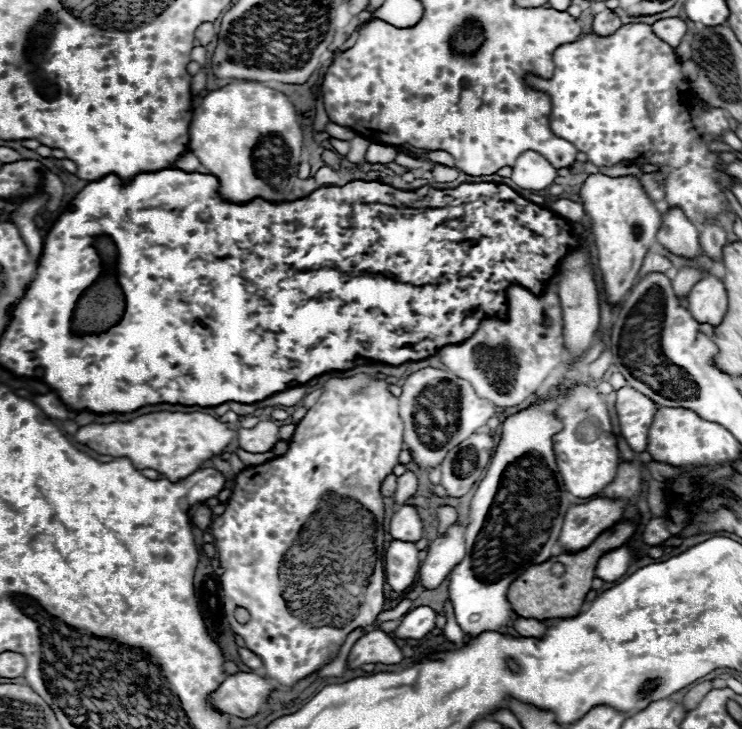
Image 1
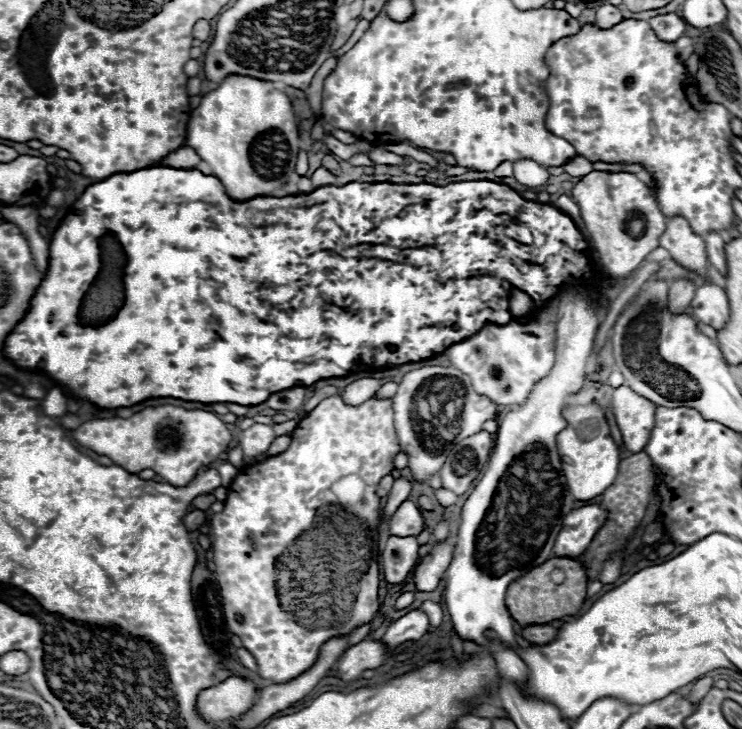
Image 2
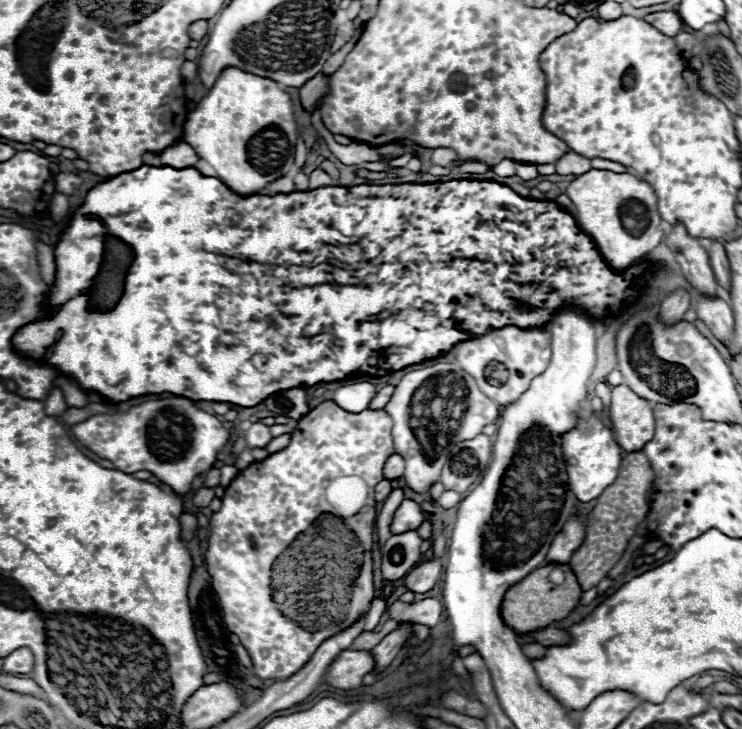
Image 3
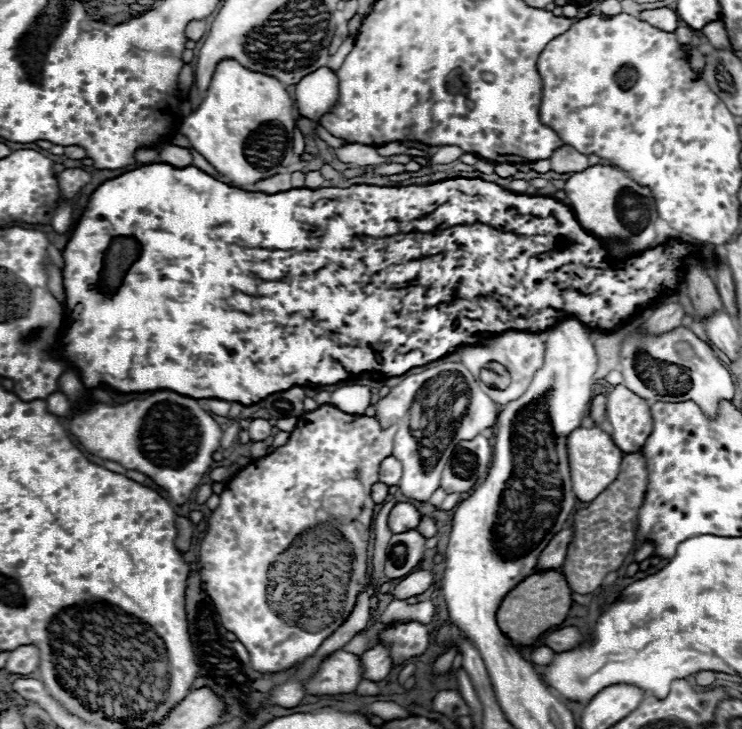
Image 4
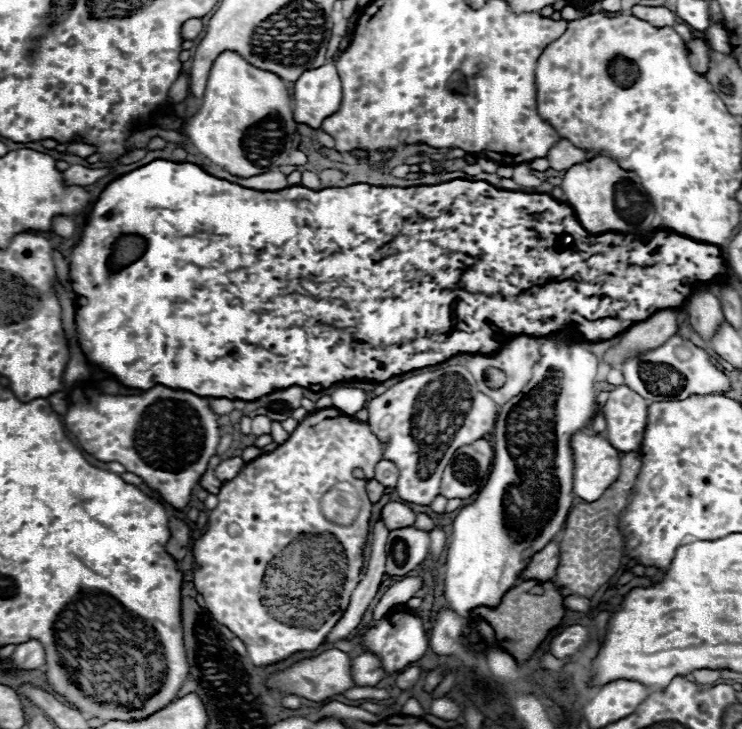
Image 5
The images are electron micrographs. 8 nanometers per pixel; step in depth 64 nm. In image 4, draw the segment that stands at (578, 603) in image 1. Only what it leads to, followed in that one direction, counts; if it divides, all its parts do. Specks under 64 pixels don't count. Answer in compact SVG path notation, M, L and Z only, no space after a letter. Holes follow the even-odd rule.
M556 570L534 572L528 578L524 578L518 586L514 586L510 594L506 594L506 598L502 600L496 612L496 620L498 620L500 630L508 634L518 648L532 646L542 632L550 630L552 626L560 624L566 618L572 604L574 604L572 588L568 586L566 578L560 572Z

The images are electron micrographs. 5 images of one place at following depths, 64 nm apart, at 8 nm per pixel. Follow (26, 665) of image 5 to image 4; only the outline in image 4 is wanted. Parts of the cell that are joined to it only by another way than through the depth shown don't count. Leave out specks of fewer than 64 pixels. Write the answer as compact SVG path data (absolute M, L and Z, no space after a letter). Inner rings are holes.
M28 644L28 646L18 646L16 650L10 652L6 666L8 672L14 674L30 674L38 668L38 648Z

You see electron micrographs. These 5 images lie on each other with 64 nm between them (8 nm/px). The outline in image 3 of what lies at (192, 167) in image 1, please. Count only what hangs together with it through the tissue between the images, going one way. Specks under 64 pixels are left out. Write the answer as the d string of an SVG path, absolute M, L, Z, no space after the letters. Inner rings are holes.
M184 142L166 148L162 154L154 154L153 159L154 161L152 161L152 154L146 153L143 156L143 163L152 164L154 162L154 166L170 165L172 168L192 168L200 160L194 148Z

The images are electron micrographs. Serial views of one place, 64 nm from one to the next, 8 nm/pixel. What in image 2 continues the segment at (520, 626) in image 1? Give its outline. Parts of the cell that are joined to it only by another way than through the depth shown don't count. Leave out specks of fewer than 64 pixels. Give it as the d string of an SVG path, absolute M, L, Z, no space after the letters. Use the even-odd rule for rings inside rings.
M528 624L520 630L520 634L534 644L548 644L550 640L554 640L556 636L556 628L548 626L548 624Z

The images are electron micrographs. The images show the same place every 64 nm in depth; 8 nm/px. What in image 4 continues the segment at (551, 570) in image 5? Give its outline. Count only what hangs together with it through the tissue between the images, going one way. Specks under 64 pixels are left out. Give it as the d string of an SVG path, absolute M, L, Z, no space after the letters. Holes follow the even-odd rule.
M572 526L560 530L550 540L550 546L546 546L546 550L540 554L536 572L542 572L542 570L558 570L564 564L564 560L566 560L566 552L568 552L568 546L572 542L572 536L574 536L574 528Z

